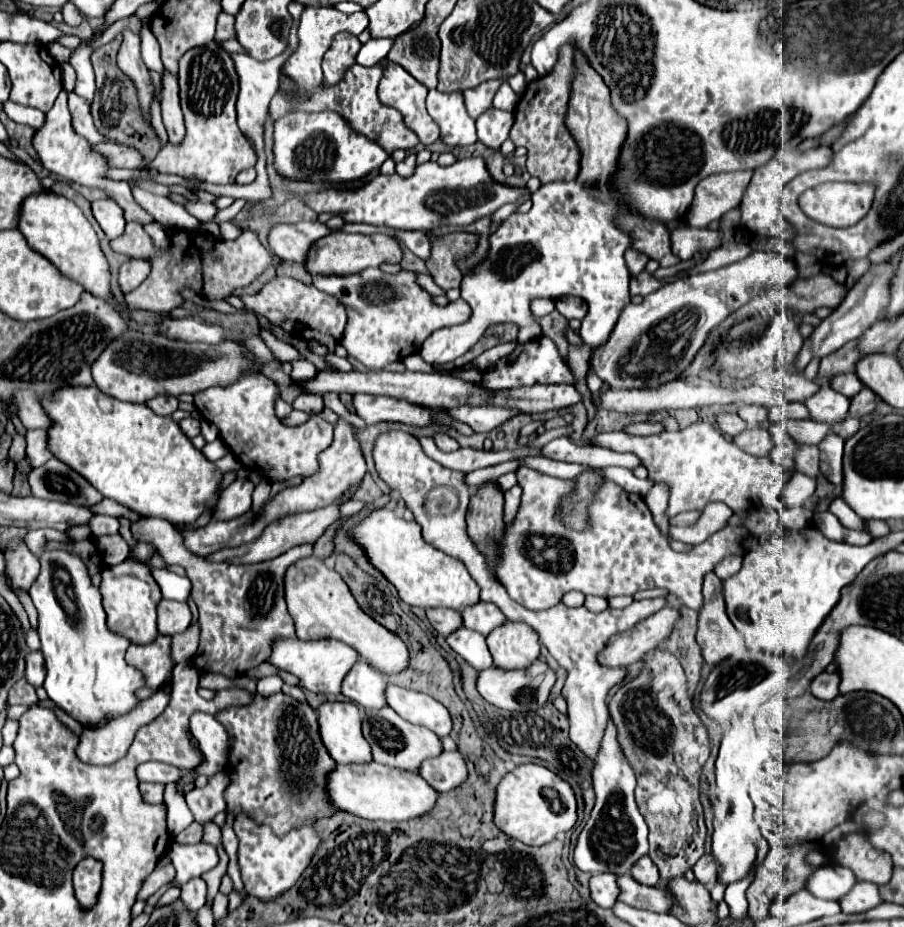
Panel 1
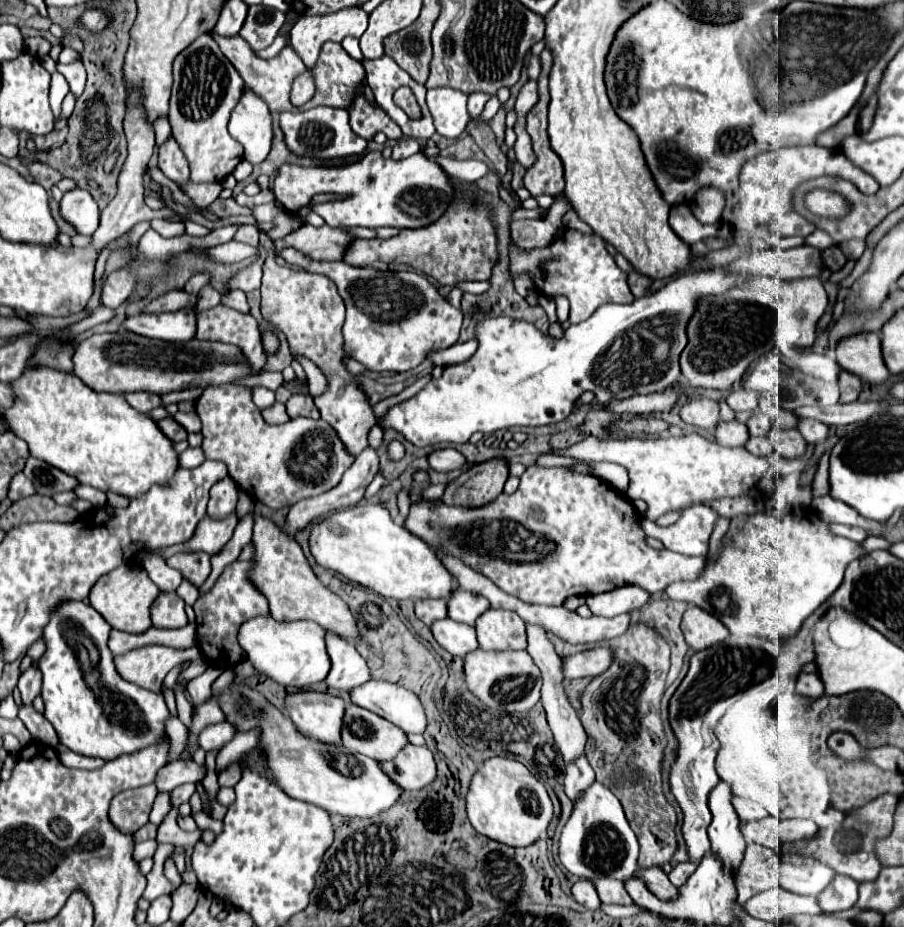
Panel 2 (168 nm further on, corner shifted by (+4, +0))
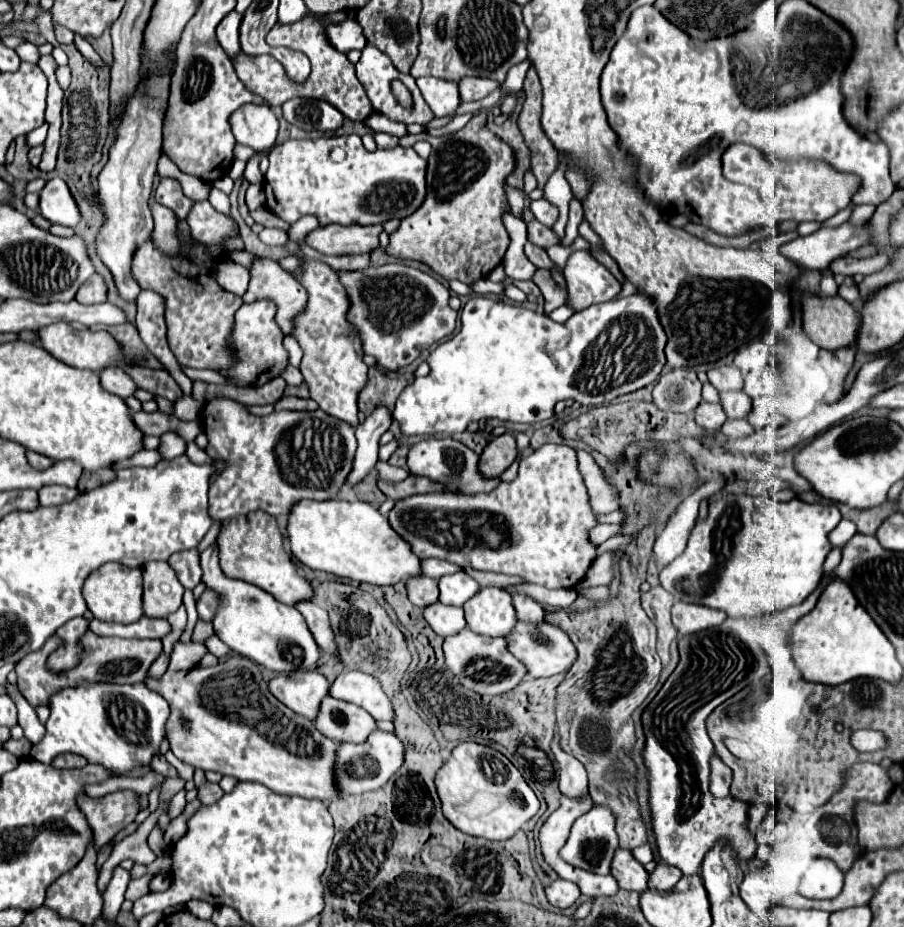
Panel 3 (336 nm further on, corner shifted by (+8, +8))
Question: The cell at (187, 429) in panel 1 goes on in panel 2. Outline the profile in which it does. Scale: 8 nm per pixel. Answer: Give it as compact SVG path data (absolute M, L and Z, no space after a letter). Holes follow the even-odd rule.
M165 417L165 419L157 421L157 425L159 425L159 429L163 431L163 435L169 437L173 443L187 439L187 431L185 431L173 417Z

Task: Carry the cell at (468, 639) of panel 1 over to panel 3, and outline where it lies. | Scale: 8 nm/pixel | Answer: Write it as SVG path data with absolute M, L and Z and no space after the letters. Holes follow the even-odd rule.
M435 603L435 605L425 607L423 615L425 615L427 623L431 625L431 629L441 637L457 635L457 631L467 627L461 607L449 607L443 603Z

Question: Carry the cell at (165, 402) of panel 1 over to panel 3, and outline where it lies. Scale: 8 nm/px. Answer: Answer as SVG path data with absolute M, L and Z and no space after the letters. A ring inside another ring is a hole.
M109 367L109 369L101 371L101 385L103 385L103 389L107 389L113 395L119 395L121 399L133 397L135 391L139 391L137 383L121 367L117 367L117 369Z

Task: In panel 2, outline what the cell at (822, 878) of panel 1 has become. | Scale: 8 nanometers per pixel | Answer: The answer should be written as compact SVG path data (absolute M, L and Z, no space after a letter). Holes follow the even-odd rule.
M789 861L781 863L781 887L799 895L817 895L817 891L821 891L821 887L825 887L825 883L833 879L833 875L835 871L821 863L813 865L795 865Z

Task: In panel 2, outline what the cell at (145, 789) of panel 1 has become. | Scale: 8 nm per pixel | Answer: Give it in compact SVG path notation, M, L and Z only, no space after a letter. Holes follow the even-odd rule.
M155 785L129 789L113 797L109 807L109 819L121 833L135 833L149 821L149 813L155 801Z

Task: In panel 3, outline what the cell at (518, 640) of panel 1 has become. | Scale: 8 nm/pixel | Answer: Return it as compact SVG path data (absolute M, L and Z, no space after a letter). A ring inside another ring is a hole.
M497 587L481 589L463 609L467 627L479 635L505 637L517 625L511 595Z

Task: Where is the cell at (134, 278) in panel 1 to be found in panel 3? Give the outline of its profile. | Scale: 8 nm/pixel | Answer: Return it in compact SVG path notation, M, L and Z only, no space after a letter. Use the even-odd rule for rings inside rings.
M95 273L93 279L89 279L87 283L81 285L81 289L77 291L75 299L83 305L91 305L91 303L105 303L107 301L107 283L103 279L103 275Z

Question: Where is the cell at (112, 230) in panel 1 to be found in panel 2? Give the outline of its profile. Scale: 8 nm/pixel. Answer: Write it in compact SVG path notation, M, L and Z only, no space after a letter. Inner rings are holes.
M71 189L59 201L59 213L77 233L91 235L99 225L99 207L87 189Z

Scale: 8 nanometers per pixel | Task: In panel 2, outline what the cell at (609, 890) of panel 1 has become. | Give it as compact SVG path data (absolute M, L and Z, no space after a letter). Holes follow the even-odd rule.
M587 879L577 881L577 883L571 887L571 895L573 895L573 899L575 899L579 905L583 905L585 909L599 909L599 905L601 905L601 901L597 899L597 891L595 891L593 883L587 881Z

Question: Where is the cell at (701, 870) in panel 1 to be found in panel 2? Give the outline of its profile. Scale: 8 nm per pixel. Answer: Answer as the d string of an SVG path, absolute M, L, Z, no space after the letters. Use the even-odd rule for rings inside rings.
M677 863L677 865L673 865L673 869L669 871L669 881L675 885L675 887L681 887L691 875L693 875L693 871L697 869L697 865L695 863Z

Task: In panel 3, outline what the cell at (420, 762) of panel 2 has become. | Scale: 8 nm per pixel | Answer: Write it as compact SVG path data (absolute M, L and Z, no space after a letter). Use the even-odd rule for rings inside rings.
M375 731L369 735L369 739L361 745L343 743L339 747L337 757L337 783L343 791L343 795L357 795L365 791L373 791L383 787L399 767L403 767L405 761L405 745L401 739L397 739L395 733Z

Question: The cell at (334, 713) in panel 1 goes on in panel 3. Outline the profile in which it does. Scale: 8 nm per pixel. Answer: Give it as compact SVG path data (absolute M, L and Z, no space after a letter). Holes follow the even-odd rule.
M317 671L281 673L269 681L269 691L291 711L311 721L321 711L321 699L329 695L329 681Z

